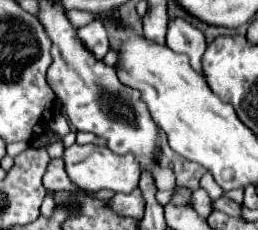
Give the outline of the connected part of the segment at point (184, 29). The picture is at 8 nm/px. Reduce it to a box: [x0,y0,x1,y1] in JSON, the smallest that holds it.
[165,19,205,73]

